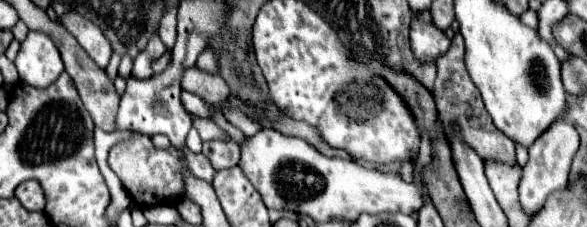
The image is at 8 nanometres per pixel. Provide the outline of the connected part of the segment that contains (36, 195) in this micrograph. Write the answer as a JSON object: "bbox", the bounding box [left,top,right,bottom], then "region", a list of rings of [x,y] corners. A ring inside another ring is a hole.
{"bbox":[16,183,44,211],"region":[[[20,183],[16,187],[16,199],[30,211],[44,211],[44,193],[38,183]]]}

